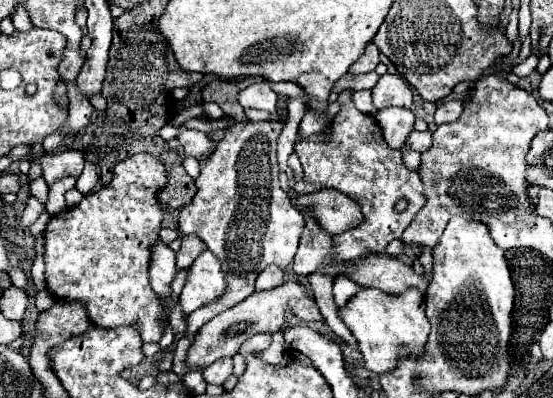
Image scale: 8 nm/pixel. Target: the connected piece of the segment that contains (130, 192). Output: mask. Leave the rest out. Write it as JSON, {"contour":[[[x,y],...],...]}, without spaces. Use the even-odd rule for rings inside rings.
{"contour":[[[134,154],[116,164],[114,178],[108,186],[98,192],[86,194],[80,204],[62,210],[52,216],[44,230],[44,276],[46,288],[62,302],[82,302],[86,306],[88,318],[98,328],[118,328],[124,324],[138,324],[142,342],[158,342],[164,332],[164,312],[150,288],[148,268],[150,268],[150,248],[160,240],[160,224],[164,218],[158,192],[168,184],[168,170],[152,154]]]}

